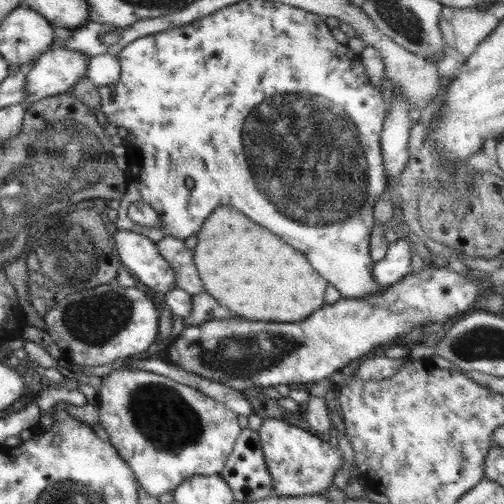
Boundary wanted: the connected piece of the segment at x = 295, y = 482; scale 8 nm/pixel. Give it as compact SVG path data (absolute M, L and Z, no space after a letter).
M265 418L262 421L259 432L262 441L264 460L273 480L273 491L278 497L293 497L302 495L320 495L333 484L333 476L338 469L343 469L344 457L338 447L332 448L328 437L313 435L310 431L288 423L284 418Z

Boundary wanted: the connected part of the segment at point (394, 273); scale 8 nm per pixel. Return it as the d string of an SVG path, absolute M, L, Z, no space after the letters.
M402 237L396 243L389 244L384 258L373 263L372 274L376 284L387 287L413 272L410 245Z

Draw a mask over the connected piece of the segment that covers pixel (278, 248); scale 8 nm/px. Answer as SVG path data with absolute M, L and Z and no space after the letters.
M226 206L216 208L204 219L196 238L198 245L192 250L193 261L205 286L205 292L216 298L220 306L234 310L238 316L253 321L296 322L325 306L328 282L308 264L306 256L242 212Z

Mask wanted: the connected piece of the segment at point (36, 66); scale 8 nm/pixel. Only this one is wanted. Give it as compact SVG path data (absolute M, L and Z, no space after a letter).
M62 47L43 52L26 69L23 107L27 110L47 96L67 93L75 82L86 75L88 60L87 54Z

